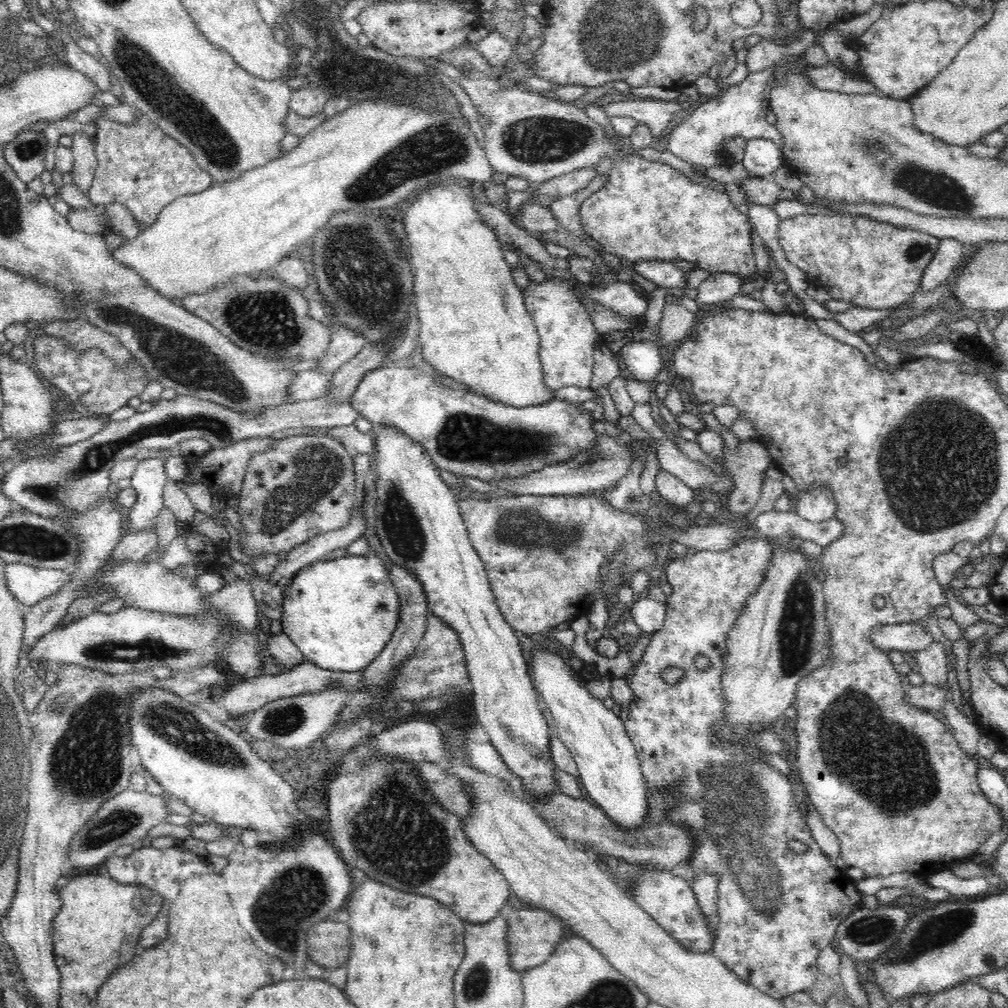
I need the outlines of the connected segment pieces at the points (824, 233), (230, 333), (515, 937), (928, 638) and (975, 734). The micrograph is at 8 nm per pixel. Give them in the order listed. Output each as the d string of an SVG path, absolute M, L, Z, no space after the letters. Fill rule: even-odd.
M801 214L778 224L780 246L787 259L806 274L808 284L822 287L836 300L845 300L862 308L884 310L904 304L915 292L924 271L938 250L941 239L918 229L908 229L870 217L854 215Z
M263 274L259 279L250 276L236 276L228 284L218 286L210 292L198 292L184 296L179 303L192 314L199 316L217 328L226 338L229 338L238 348L260 355L274 361L307 361L321 359L326 356L334 329L324 325L322 321L314 320L308 309L308 299L300 290L296 290L275 275Z
M531 908L529 910L508 910L508 953L510 953L510 963L518 973L522 974L530 968L538 967L550 958L555 951L557 943L564 936L564 921L542 909Z
M901 622L880 626L872 631L873 644L886 653L894 649L909 656L912 652L928 648L935 642L934 638L918 623Z
M951 698L946 700L946 706L942 711L947 718L947 723L952 726L952 733L964 754L972 761L978 760L976 746L978 746L979 736L983 734L978 723L974 725L964 716L964 713L958 711Z

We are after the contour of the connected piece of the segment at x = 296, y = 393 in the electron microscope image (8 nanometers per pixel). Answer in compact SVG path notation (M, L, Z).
M311 371L294 375L290 386L288 386L290 401L296 403L324 398L328 394L328 390L330 390L332 375L334 374L326 375Z

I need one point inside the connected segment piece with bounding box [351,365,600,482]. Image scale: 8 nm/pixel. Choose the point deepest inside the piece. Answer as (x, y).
(466, 434)

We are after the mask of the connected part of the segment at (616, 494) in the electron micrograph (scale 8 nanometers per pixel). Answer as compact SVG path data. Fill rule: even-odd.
M634 452L634 462L630 466L630 472L618 480L612 488L600 492L600 496L605 498L614 509L628 512L640 512L640 510L652 510L656 508L658 500L652 496L646 496L640 488L640 474L644 469L645 460L641 454Z

